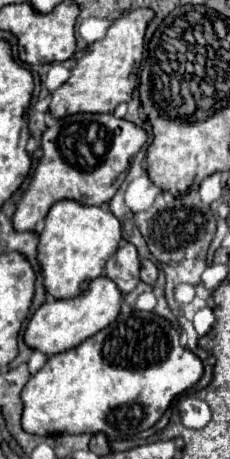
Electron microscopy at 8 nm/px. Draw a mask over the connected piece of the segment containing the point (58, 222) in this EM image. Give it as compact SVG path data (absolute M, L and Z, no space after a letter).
M74 200L56 202L46 216L46 226L40 232L38 242L38 264L46 294L56 300L68 300L84 292L88 284L102 274L104 264L116 252L120 240L122 228L110 210L82 206Z

